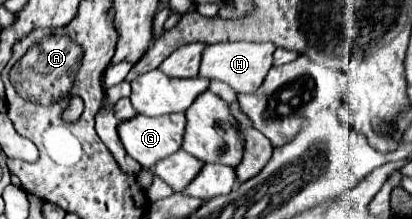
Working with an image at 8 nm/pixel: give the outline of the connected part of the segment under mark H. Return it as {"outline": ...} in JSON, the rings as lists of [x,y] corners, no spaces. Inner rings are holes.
{"outline":[[[222,42],[222,44],[210,44],[204,50],[202,64],[200,64],[200,76],[208,80],[220,80],[228,86],[232,86],[236,92],[250,94],[258,90],[262,80],[266,78],[268,70],[272,68],[272,54],[276,46],[268,42]]]}

